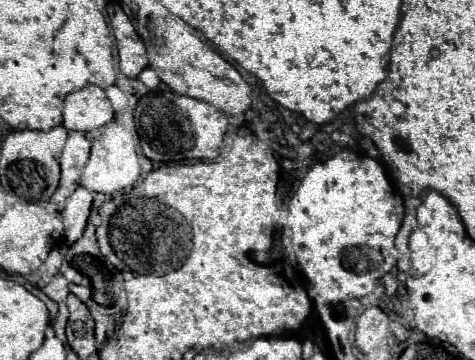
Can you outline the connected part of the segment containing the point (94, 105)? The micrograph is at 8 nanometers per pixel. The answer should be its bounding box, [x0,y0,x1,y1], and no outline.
[62,86,114,132]

